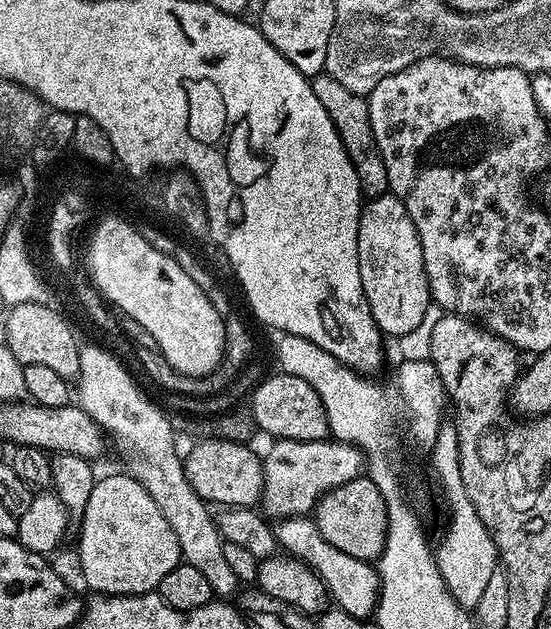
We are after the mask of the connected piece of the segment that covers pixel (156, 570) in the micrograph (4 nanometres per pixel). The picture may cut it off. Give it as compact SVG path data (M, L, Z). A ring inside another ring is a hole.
M122 474L123 476L107 476L96 479L93 486L93 494L89 494L89 502L85 502L85 510L81 514L83 525L79 528L79 568L83 571L83 580L92 589L95 594L105 596L140 596L146 592L153 592L158 589L161 578L165 578L165 574L169 574L169 570L173 570L173 566L177 566L181 562L181 546L177 542L177 534L173 534L173 526L169 526L169 522L165 522L165 514L161 514L161 510L157 510L157 502L153 502L151 495L145 490L145 486L141 486L141 482L130 474Z

